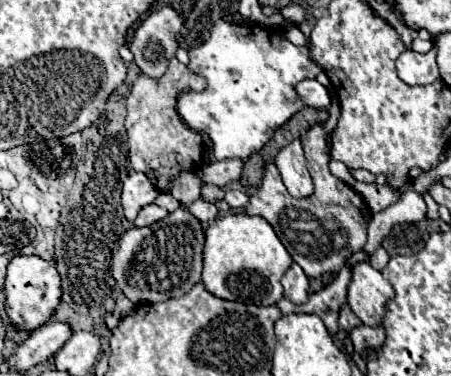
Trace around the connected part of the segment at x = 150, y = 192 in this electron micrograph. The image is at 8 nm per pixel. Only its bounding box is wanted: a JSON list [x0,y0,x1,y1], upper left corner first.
[121,172,159,224]

